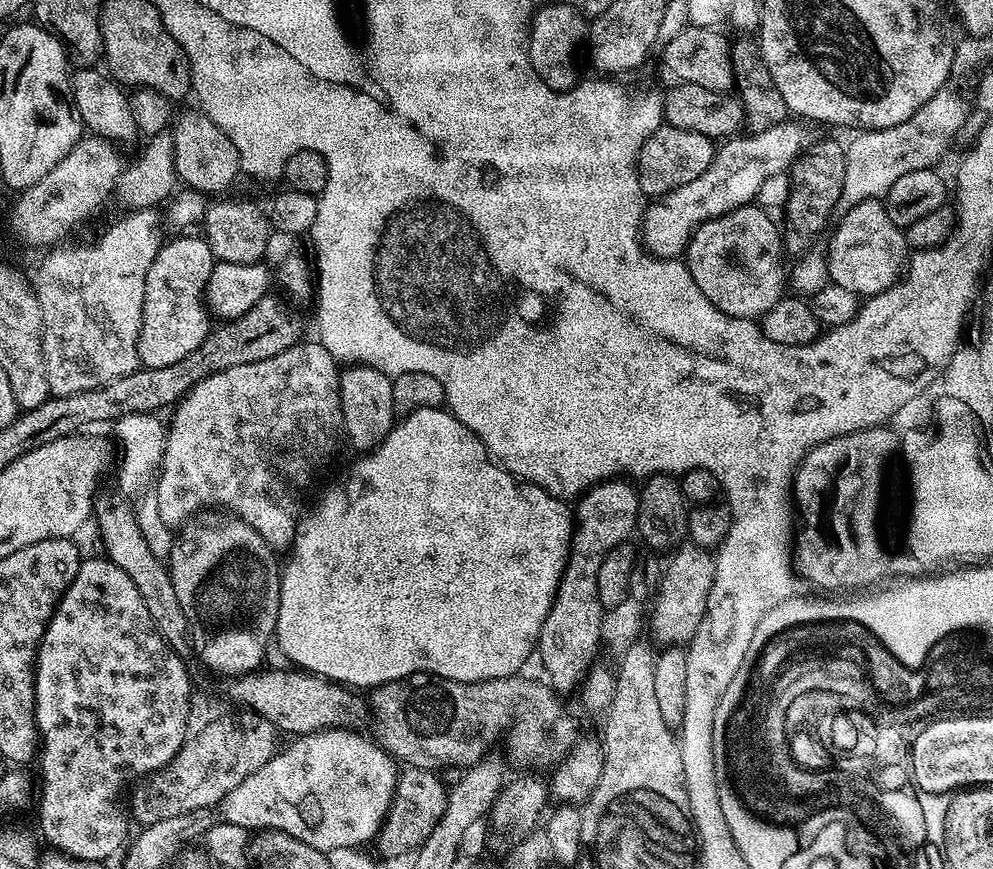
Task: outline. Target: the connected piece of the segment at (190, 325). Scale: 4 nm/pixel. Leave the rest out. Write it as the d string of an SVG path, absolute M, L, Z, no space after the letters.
M176 234L176 237L169 239L160 245L158 254L154 258L154 262L150 262L150 270L146 274L146 294L144 295L144 309L142 310L142 330L138 338L138 354L140 355L140 363L145 368L157 368L158 366L172 366L174 362L182 362L182 358L186 358L186 354L190 354L190 350L198 350L198 346L202 346L202 342L208 336L210 331L210 313L207 303L204 299L204 285L207 284L210 274L212 273L212 265L214 257L207 240L203 235L184 236L188 234Z

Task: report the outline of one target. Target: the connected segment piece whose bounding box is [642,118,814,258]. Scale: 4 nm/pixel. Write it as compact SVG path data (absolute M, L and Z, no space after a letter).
M789 118L783 124L775 124L761 132L752 132L748 136L737 134L725 139L721 143L724 145L715 149L708 168L702 170L694 182L686 182L686 186L665 192L662 198L645 207L642 221L642 243L645 249L653 256L679 257L687 249L688 239L700 224L753 203L766 178L788 172L792 163L808 151L814 136L803 126L803 123Z

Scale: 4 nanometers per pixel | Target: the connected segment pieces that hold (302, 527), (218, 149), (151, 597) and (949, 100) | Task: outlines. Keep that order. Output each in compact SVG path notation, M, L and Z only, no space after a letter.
M425 406L409 412L403 418L397 419L383 440L371 449L361 460L356 460L320 497L316 500L316 505L312 509L305 511L301 515L300 522L296 526L296 536L293 537L290 545L292 560L283 561L280 573L280 601L278 602L278 618L276 619L276 630L274 633L274 643L279 646L288 659L289 665L305 672L312 672L316 676L324 676L328 680L334 680L337 684L343 684L353 690L371 690L381 688L384 684L389 684L395 680L407 680L417 674L427 674L432 678L439 678L441 681L453 680L454 682L466 682L467 684L481 684L484 680L497 680L507 676L517 675L520 668L528 660L528 655L533 655L536 648L536 637L542 630L542 622L546 622L546 614L552 605L552 599L556 597L556 587L560 584L560 579L564 573L564 567L568 561L568 547L572 544L572 529L574 527L574 512L568 508L563 499L552 496L548 489L539 488L533 484L526 484L523 480L517 480L507 467L501 466L488 455L484 449L484 442L479 440L468 428L467 424L458 422L458 418L451 412L440 406Z
M195 110L196 112L184 112L175 117L174 123L171 125L170 133L173 138L174 166L176 175L181 185L187 186L191 191L203 192L205 194L224 194L228 187L236 180L236 175L241 175L240 155L234 146L234 142L230 142L230 138L222 131L214 121L203 112L203 110Z
M101 491L99 495L97 495L94 501L94 524L96 520L96 528L100 531L100 540L104 543L104 552L103 555L114 562L114 566L118 566L122 570L126 570L126 574L130 574L130 582L134 582L134 587L137 588L138 594L142 594L142 602L146 602L146 610L150 610L150 618L154 618L154 626L160 631L161 636L163 636L164 641L168 643L172 649L181 654L187 653L190 648L190 629L188 627L188 620L182 614L182 606L178 602L178 594L174 594L174 582L172 581L172 573L166 567L165 561L154 554L152 550L150 550L150 546L146 546L146 538L142 534L142 530L140 529L140 523L136 520L136 514L131 504L123 495L115 494L116 496L111 496L110 493Z
M945 86L934 94L924 105L906 122L898 122L889 128L869 128L855 133L852 141L847 141L844 157L846 158L846 178L842 186L839 203L845 209L852 208L855 204L861 204L863 200L869 198L882 198L902 178L902 174L910 174L910 170L922 170L923 168L936 168L939 160L943 158L944 151L948 148L948 143L961 133L964 120L968 117L970 104L964 101L964 96L960 92L955 92L952 86Z

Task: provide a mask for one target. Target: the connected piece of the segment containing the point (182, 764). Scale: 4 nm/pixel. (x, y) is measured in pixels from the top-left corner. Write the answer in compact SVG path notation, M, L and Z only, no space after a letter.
M189 735L178 750L176 759L171 760L167 768L135 785L130 816L135 823L137 820L137 825L153 824L162 818L174 818L174 814L186 814L205 805L212 806L224 796L224 785L208 780L209 773L204 772L204 752L196 752L196 748L197 739Z

